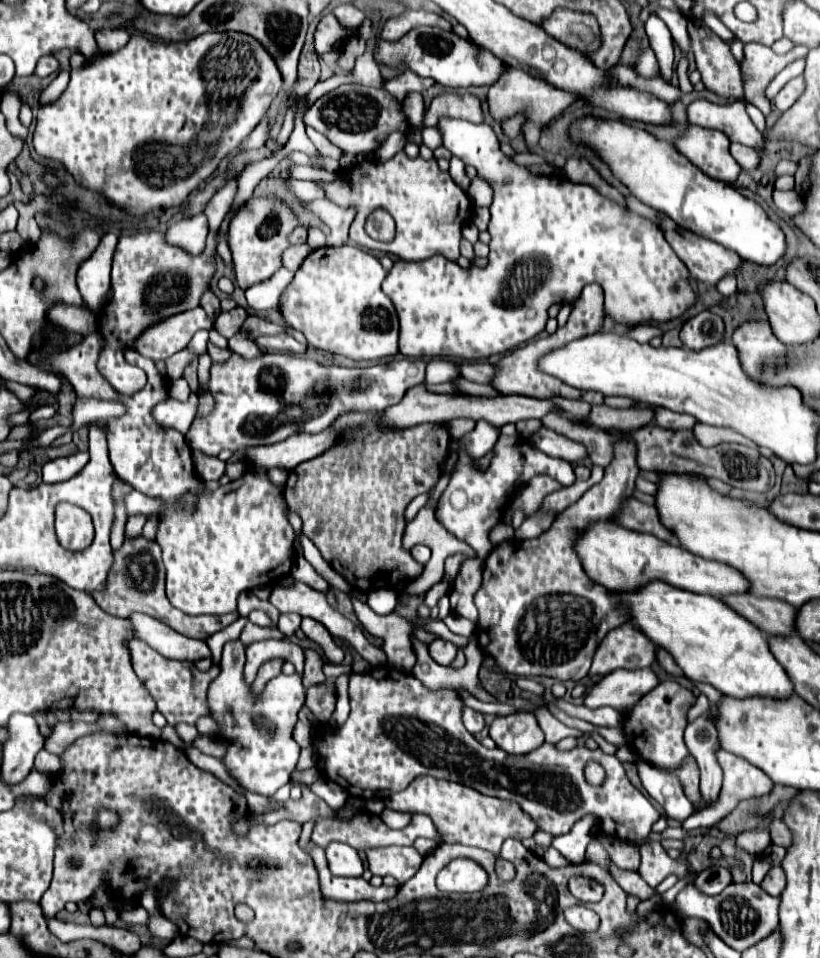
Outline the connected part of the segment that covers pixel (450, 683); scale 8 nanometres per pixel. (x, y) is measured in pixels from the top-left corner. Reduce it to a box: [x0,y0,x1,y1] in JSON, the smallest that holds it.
[412,639,494,701]

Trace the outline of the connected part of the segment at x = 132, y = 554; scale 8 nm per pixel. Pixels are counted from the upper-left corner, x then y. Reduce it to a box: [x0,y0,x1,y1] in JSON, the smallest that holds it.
[92,535,240,639]

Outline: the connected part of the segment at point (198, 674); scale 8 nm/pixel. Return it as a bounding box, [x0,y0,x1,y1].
[126,639,220,725]

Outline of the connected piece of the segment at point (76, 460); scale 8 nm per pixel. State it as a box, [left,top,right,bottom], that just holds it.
[42,453,88,483]

